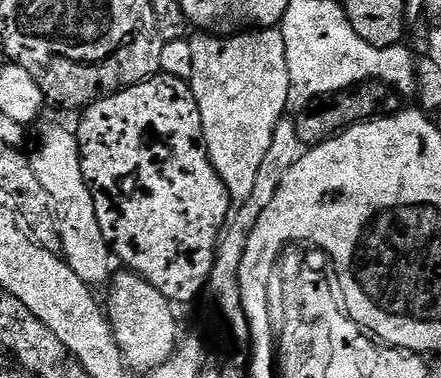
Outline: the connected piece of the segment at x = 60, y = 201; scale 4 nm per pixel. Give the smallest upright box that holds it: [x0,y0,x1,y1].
[29,125,112,286]

